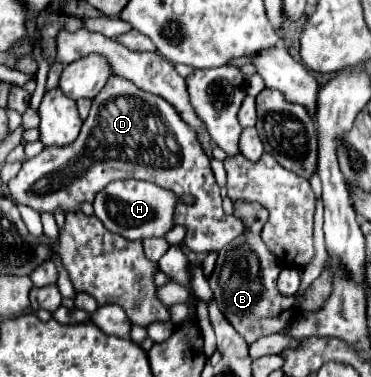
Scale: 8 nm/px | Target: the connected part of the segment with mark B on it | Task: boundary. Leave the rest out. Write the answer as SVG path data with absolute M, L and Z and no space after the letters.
M236 201L234 203L234 217L240 217L240 221L244 221L246 229L240 237L230 241L218 253L216 269L210 277L210 289L214 291L214 297L216 297L222 313L226 315L226 319L234 325L234 329L248 343L252 343L262 335L280 333L288 325L290 317L294 315L294 309L296 311L298 309L300 311L318 309L324 303L324 299L328 297L328 293L332 289L332 283L330 283L330 277L324 273L310 285L310 289L306 291L306 295L302 299L280 295L278 289L276 289L280 265L272 257L272 253L266 249L264 241L260 239L260 229L268 219L268 211L258 203Z

